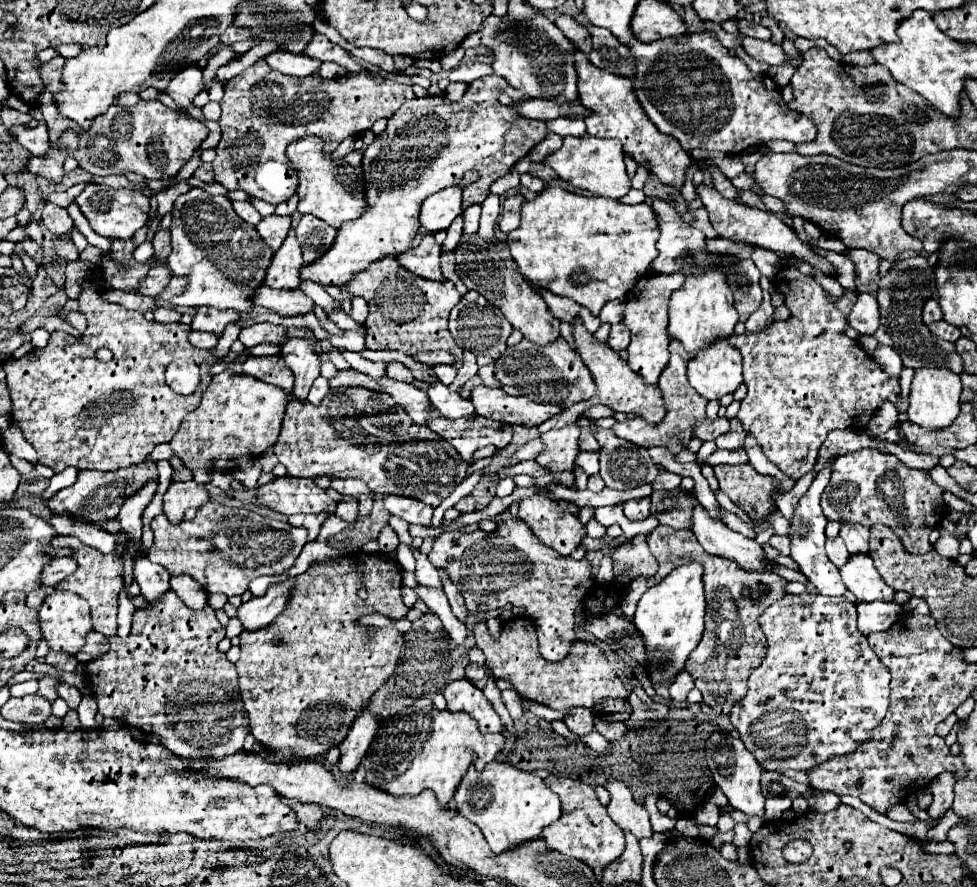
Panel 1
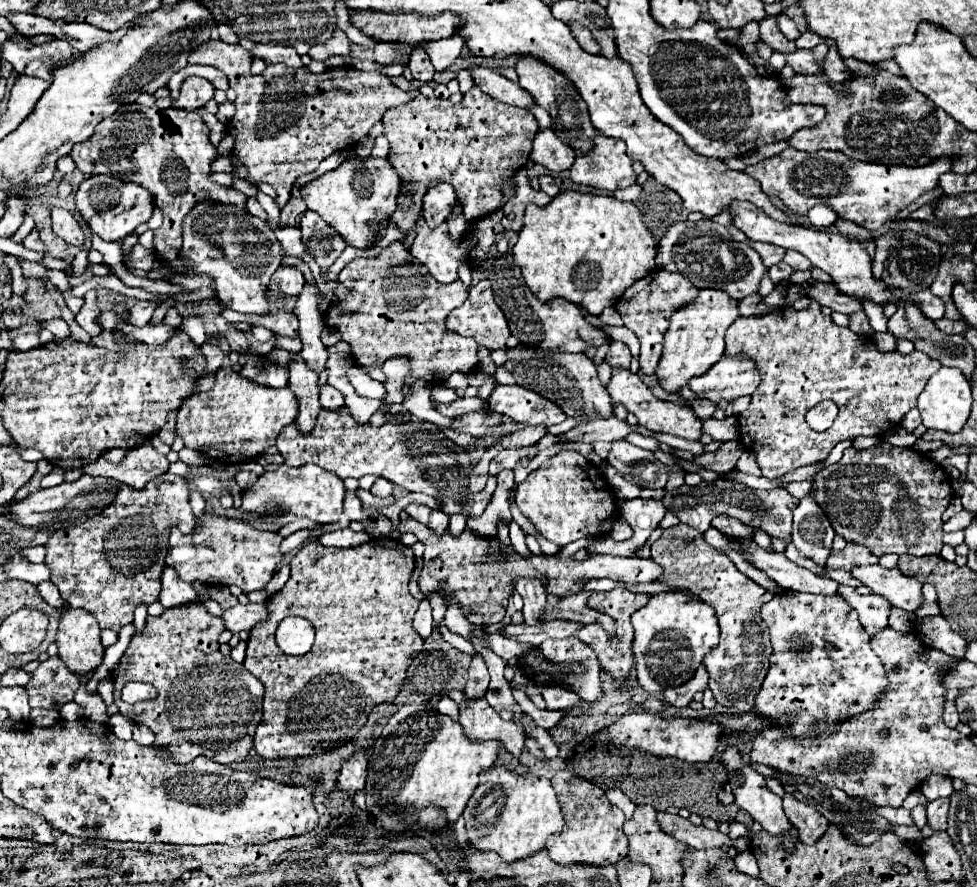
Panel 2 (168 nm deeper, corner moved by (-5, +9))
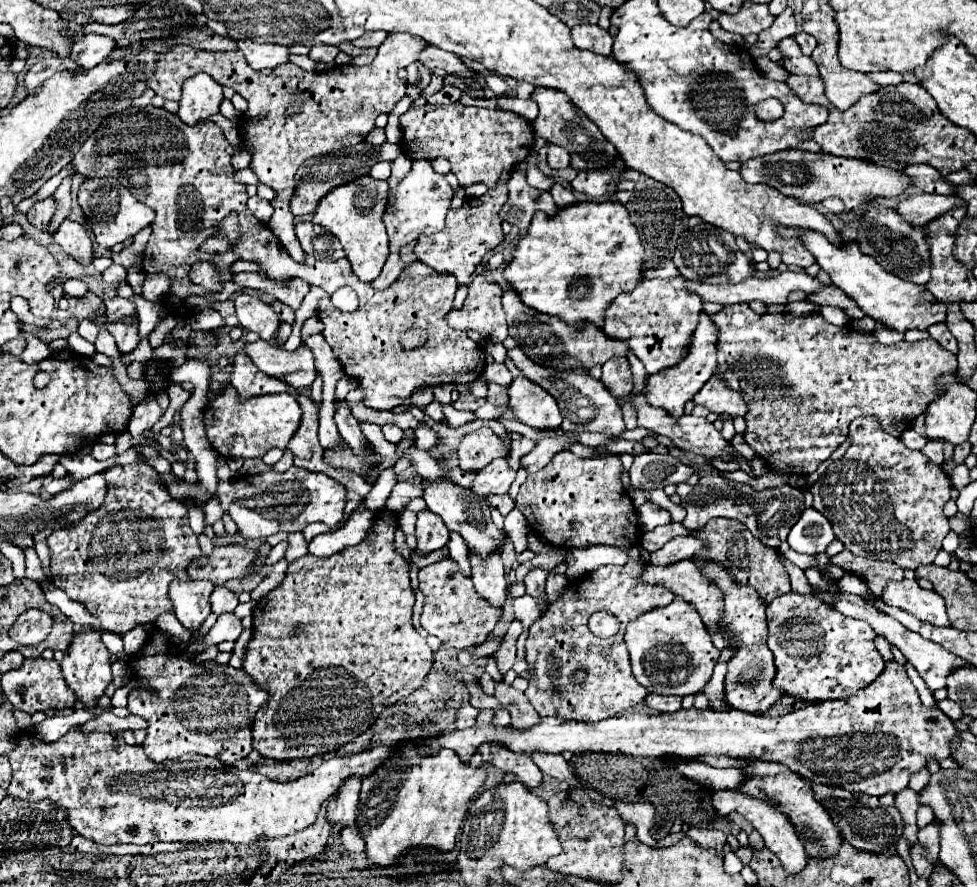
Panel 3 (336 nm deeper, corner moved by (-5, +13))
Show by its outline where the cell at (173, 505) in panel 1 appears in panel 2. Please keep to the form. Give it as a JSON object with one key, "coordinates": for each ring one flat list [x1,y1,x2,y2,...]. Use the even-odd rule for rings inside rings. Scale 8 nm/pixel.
{"coordinates":[[165,472,151,480,145,490,137,492,121,484,115,500,101,514,87,518,81,526,71,526,51,534,47,542,47,566,51,566,51,582,59,588,63,600,75,608,89,610,101,628,119,632,127,622,133,622,133,612,139,604,149,604,159,596,159,574,165,566,167,530,175,524,181,532,191,532,195,516,189,506,189,480]]}

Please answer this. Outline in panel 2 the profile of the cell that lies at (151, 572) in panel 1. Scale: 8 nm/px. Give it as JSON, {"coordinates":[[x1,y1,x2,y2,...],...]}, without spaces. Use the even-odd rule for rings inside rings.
{"coordinates":[[165,566,161,572,161,592,159,592,159,602,165,608,171,606,181,606,183,602,195,602,199,600,199,596,195,594,193,586,183,582,179,578,179,574,175,574,175,570,171,566]]}

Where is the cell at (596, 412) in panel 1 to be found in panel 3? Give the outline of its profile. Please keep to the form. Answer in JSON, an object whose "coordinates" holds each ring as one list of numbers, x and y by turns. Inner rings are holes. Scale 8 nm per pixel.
{"coordinates":[[525,376,515,378,509,386,509,406,513,416,527,426,539,430,561,428,561,412,555,398]]}

